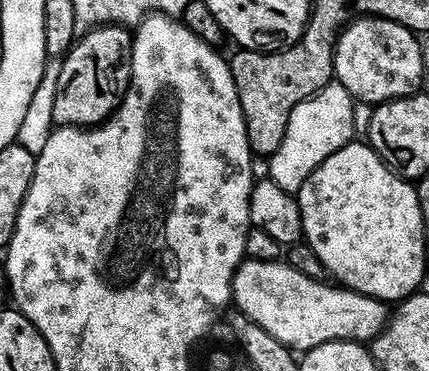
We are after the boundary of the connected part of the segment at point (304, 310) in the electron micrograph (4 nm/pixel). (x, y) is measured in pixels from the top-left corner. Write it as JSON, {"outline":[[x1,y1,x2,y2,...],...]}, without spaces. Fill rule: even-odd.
{"outline":[[283,259,240,261,232,279,231,303,235,311,252,320,266,334,274,334,293,350,307,350,322,346,331,340,354,340,370,342,388,323,390,308,383,300,375,300,361,292,337,286,323,279,315,280,302,270,294,270]]}

